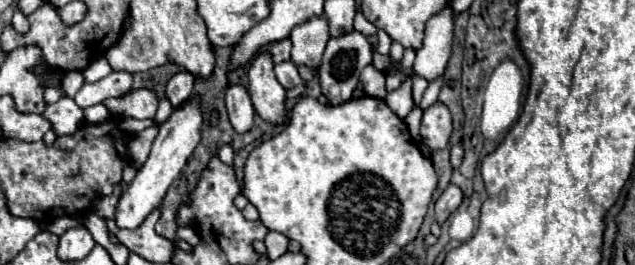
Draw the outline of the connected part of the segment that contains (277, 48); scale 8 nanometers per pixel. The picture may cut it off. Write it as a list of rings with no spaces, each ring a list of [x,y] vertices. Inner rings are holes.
[[[288,38],[270,44],[268,50],[270,50],[272,62],[274,62],[274,64],[280,64],[280,62],[284,62],[284,60],[290,60],[290,48],[292,48],[292,44],[290,44]]]

